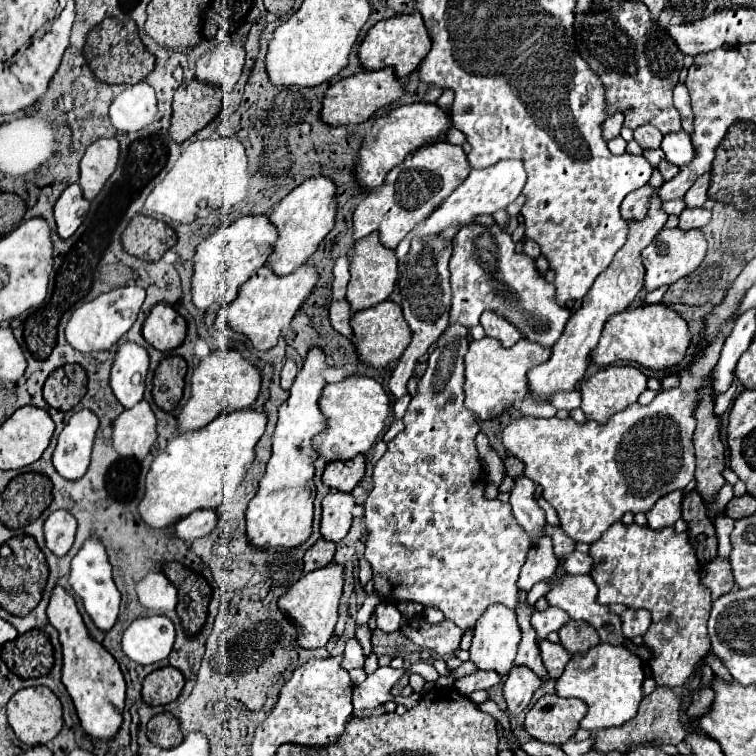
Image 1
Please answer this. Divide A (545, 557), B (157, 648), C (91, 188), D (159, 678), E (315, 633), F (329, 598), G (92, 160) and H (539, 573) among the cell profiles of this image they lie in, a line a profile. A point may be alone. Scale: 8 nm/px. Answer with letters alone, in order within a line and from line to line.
A H
B
C G
D
E F

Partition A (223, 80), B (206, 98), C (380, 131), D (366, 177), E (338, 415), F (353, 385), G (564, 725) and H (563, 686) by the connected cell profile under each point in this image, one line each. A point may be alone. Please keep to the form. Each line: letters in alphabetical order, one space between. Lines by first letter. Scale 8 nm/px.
A
B
C D
E F
G
H

